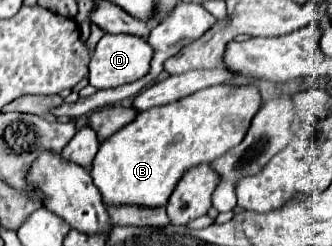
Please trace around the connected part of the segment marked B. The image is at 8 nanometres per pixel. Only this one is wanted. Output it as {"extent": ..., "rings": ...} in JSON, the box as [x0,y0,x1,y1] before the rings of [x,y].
{"extent":[91,85,261,207],"rings":[[[215,85],[215,87],[201,89],[199,93],[187,95],[175,103],[141,111],[131,123],[125,125],[125,129],[119,129],[119,133],[111,135],[107,141],[101,143],[91,167],[93,183],[101,191],[103,201],[107,205],[165,207],[171,189],[175,189],[175,183],[179,181],[179,177],[183,177],[187,169],[199,163],[213,163],[227,149],[243,141],[249,123],[259,111],[259,107],[261,107],[261,95],[255,85],[245,85],[245,87]]]}

